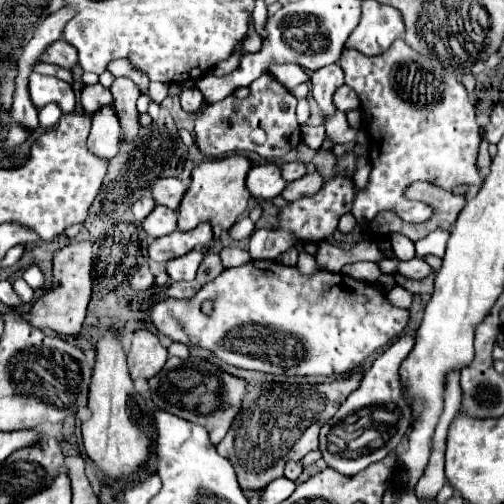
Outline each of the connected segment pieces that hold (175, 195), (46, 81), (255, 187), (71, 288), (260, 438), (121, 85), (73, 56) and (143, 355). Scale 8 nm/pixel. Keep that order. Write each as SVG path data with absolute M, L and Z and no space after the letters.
M163 178L153 186L153 200L157 204L163 204L163 206L171 208L171 210L177 210L185 192L187 192L187 186L181 180Z
M37 72L29 74L29 98L35 108L43 108L49 102L57 104L63 114L69 114L75 108L75 94L67 82Z
M259 164L253 166L247 174L247 188L253 198L271 200L283 192L287 182L281 176L281 168L277 164Z
M87 240L71 242L55 250L51 288L33 302L27 314L27 322L41 330L47 328L55 334L79 334L91 298L91 266L93 266L93 244Z
M355 370L349 378L321 384L279 384L263 382L249 388L241 410L235 416L227 436L217 444L217 452L231 460L243 490L265 488L271 480L283 476L287 460L301 460L307 452L317 450L321 426L333 418L341 402L359 386L363 374Z
M115 78L111 86L111 94L115 98L115 112L119 116L123 136L125 138L135 138L139 132L139 122L137 122L137 108L135 102L141 96L137 84L129 78Z
M57 40L57 42L53 42L53 46L49 46L49 50L45 50L45 54L41 54L39 60L59 64L63 68L73 70L77 64L77 50L73 46L69 46L69 42Z
M137 330L133 334L133 344L127 354L131 378L153 378L167 360L167 348L159 342L157 334L149 330Z

